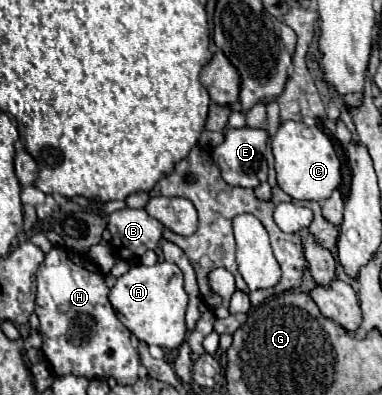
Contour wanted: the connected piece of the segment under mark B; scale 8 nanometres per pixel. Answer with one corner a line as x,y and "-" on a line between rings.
120,209
108,217
108,231
112,235
110,247
116,257
132,259
154,249
164,227
150,217
146,209

